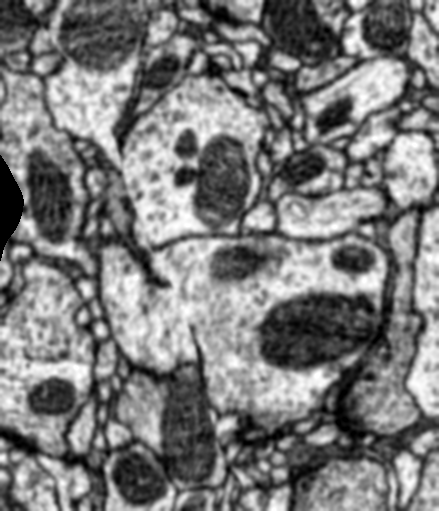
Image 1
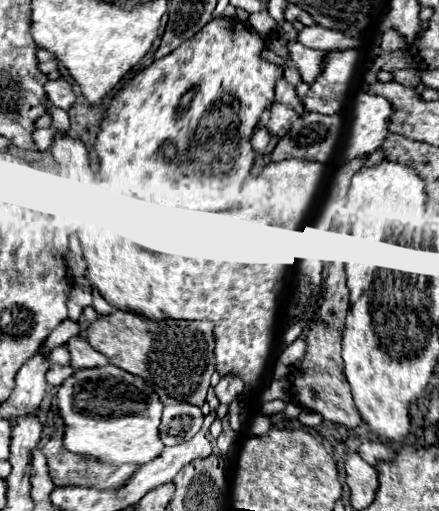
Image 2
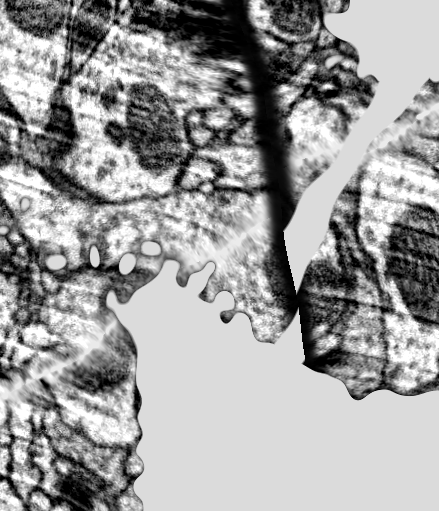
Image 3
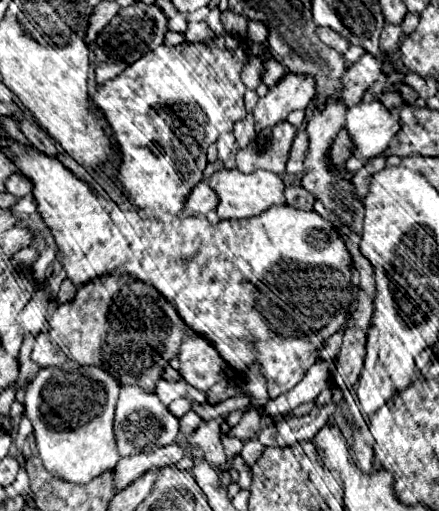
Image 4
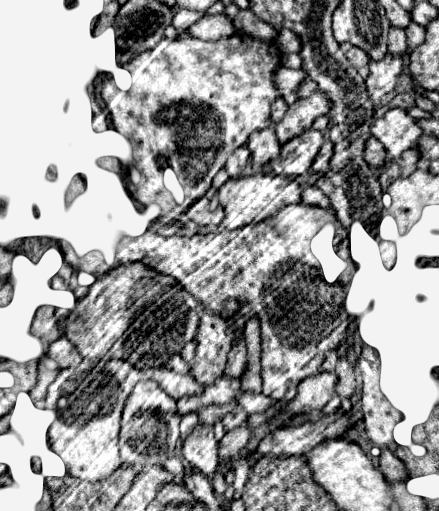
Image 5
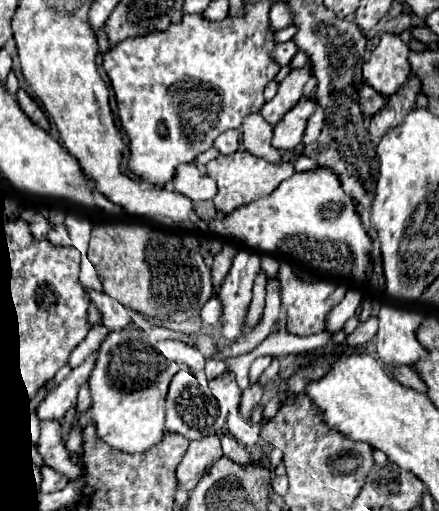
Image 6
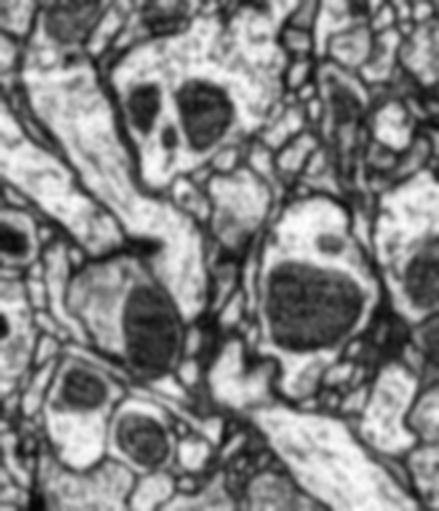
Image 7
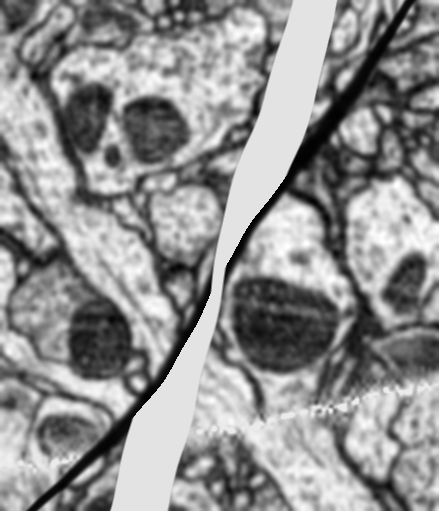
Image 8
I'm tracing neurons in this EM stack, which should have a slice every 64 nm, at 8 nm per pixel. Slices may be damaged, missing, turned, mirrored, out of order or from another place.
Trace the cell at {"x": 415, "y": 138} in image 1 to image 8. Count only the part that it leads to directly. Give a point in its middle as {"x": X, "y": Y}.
{"x": 359, "y": 132}

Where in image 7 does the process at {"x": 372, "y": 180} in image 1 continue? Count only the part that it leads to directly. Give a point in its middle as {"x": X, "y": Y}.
{"x": 380, "y": 158}

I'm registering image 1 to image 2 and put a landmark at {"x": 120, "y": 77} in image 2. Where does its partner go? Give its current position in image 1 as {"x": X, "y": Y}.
{"x": 120, "y": 126}

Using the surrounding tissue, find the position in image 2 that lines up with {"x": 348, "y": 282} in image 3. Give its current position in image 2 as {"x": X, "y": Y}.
{"x": 326, "y": 291}

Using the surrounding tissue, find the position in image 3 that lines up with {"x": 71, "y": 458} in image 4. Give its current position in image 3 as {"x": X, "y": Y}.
{"x": 88, "y": 415}

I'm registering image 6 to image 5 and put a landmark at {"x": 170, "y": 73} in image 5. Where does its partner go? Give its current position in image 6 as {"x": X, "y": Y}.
{"x": 177, "y": 59}

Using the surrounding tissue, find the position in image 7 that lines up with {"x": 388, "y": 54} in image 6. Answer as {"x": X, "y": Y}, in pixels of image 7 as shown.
{"x": 392, "y": 122}

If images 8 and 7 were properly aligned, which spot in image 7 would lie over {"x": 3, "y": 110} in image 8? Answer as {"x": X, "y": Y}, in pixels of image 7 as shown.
{"x": 56, "y": 106}

